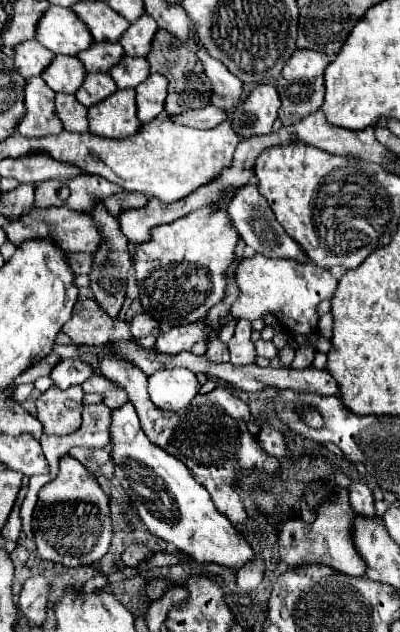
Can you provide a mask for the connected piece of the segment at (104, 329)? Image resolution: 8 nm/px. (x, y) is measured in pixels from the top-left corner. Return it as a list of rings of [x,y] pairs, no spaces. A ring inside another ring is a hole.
[[[94,298],[80,300],[74,306],[72,318],[62,328],[74,344],[106,344],[112,340],[132,338],[128,322],[112,320]]]

